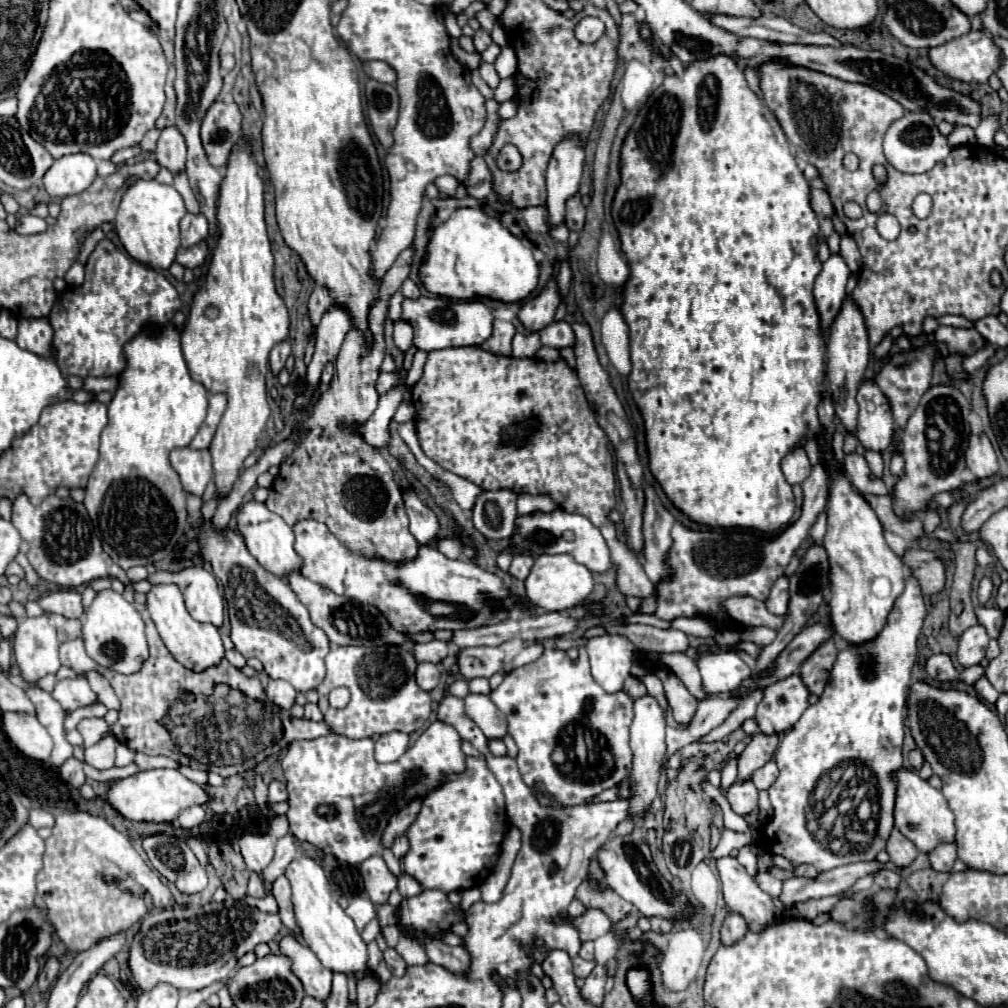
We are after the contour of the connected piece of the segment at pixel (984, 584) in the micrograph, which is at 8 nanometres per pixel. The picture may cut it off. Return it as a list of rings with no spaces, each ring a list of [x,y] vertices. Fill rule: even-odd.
[[[981,578],[979,588],[977,588],[979,602],[981,602],[981,604],[985,604],[985,602],[991,598],[991,592],[993,592],[993,582],[991,582],[991,578]]]

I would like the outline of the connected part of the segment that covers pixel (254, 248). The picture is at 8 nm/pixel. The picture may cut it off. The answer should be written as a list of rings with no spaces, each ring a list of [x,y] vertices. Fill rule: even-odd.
[[[243,140],[233,148],[225,170],[227,172],[221,182],[219,204],[217,204],[217,222],[221,228],[221,236],[211,256],[205,286],[195,294],[189,320],[181,332],[181,348],[183,348],[183,356],[185,356],[191,378],[197,384],[205,386],[209,394],[221,392],[227,396],[225,416],[221,418],[215,438],[209,446],[211,460],[213,460],[215,494],[219,498],[225,498],[233,490],[235,482],[243,474],[245,458],[255,452],[257,442],[265,432],[265,426],[271,414],[267,404],[267,392],[265,392],[269,352],[275,344],[285,342],[289,338],[289,314],[283,300],[275,292],[275,282],[273,282],[273,254],[271,254],[271,246],[265,230],[265,218],[263,218],[263,180],[257,174],[255,156],[251,154],[249,146]]]

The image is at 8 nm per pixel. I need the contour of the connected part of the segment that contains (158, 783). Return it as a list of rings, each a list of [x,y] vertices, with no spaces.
[[[147,770],[139,772],[135,776],[129,776],[125,780],[113,782],[107,792],[109,804],[121,812],[127,820],[139,820],[139,822],[171,822],[179,816],[181,810],[189,806],[201,806],[211,800],[205,786],[199,786],[185,778],[179,770]]]

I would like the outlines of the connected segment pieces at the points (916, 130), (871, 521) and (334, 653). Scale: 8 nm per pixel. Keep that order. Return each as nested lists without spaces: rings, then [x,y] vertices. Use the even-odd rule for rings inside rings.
[[[907,112],[901,120],[893,122],[885,134],[883,148],[889,164],[905,174],[923,174],[931,170],[939,160],[947,158],[951,152],[947,138],[939,134],[933,118],[925,112]]]
[[[831,458],[825,468],[829,472],[825,550],[829,556],[831,580],[831,624],[839,638],[857,646],[873,640],[885,626],[895,598],[903,594],[905,568],[901,558],[887,546],[883,526],[873,508],[855,492],[839,462]]]
[[[331,646],[331,652],[325,658],[325,666],[327,666],[327,676],[321,682],[321,686],[317,688],[319,708],[323,712],[325,722],[333,728],[335,734],[341,734],[341,736],[347,736],[353,740],[367,738],[373,734],[385,734],[385,732],[393,732],[393,730],[411,734],[411,732],[423,728],[425,720],[431,716],[431,698],[415,682],[417,662],[407,648],[401,648],[401,646],[345,646],[345,648]],[[337,686],[345,686],[351,692],[351,700],[345,708],[331,708],[327,702],[329,692]]]

